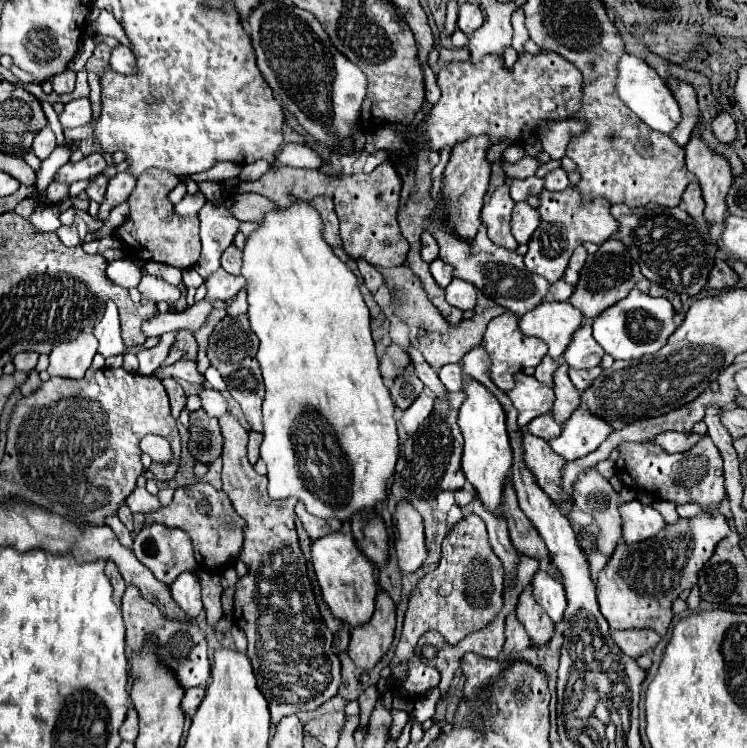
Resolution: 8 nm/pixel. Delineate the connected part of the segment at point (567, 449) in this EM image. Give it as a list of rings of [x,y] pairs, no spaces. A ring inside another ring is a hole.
[[[576,410],[564,424],[562,434],[548,444],[564,460],[576,460],[594,452],[612,430],[614,428],[610,424],[606,424],[592,412]]]

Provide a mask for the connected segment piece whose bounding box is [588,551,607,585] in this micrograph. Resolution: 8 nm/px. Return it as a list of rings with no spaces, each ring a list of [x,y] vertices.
[[[591,551],[588,556],[588,561],[590,565],[590,572],[591,572],[592,579],[597,585],[597,579],[598,579],[599,573],[607,564],[607,560],[599,552]]]

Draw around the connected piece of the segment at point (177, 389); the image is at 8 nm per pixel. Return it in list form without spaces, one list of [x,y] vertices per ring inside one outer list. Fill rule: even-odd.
[[[166,378],[162,384],[164,384],[164,388],[166,388],[166,392],[168,392],[168,398],[170,398],[172,416],[174,416],[174,418],[178,418],[178,416],[180,416],[180,412],[182,412],[182,408],[186,406],[184,390],[182,390],[182,386],[180,386],[176,380],[172,380],[172,378]]]

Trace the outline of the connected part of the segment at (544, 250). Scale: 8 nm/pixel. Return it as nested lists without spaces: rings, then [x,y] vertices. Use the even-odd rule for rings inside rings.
[[[574,186],[566,188],[564,192],[542,190],[538,212],[542,216],[542,224],[528,242],[528,254],[524,256],[524,262],[528,272],[544,276],[550,284],[564,276],[564,270],[576,246],[588,240],[602,244],[616,232],[616,220],[610,216],[610,202],[596,198],[590,204],[582,204],[580,194],[574,190]]]

